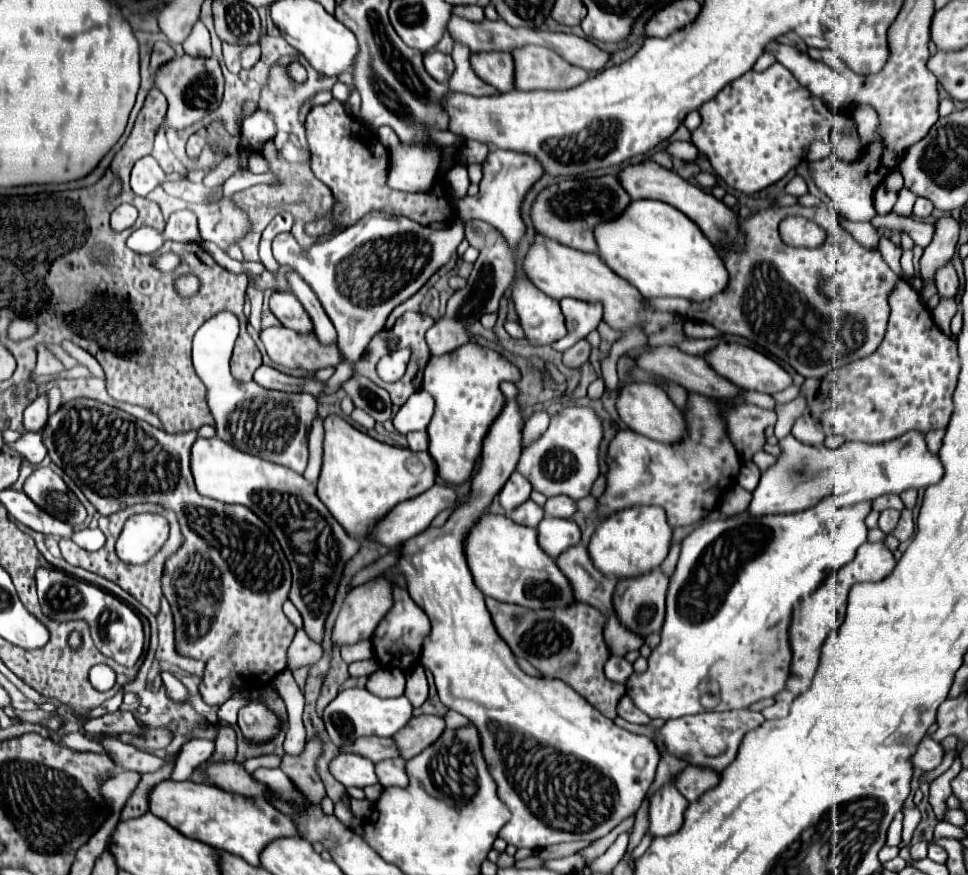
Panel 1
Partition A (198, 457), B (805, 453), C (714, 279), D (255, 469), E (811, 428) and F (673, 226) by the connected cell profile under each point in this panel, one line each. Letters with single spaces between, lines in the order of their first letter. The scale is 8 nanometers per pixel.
A D
B
C F
E

